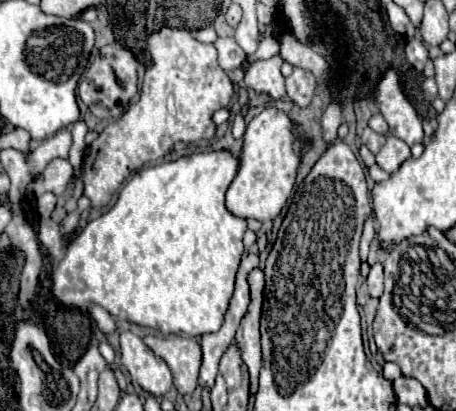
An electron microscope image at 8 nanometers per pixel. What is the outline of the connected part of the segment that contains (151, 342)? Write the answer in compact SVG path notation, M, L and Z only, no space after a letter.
M146 336L144 342L156 356L160 356L168 364L176 390L180 394L192 394L198 384L198 370L202 364L200 344L194 338L186 336Z

